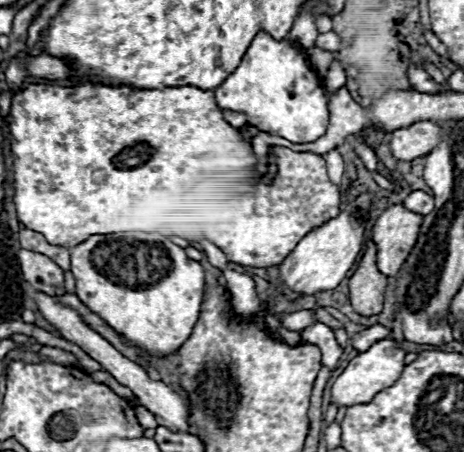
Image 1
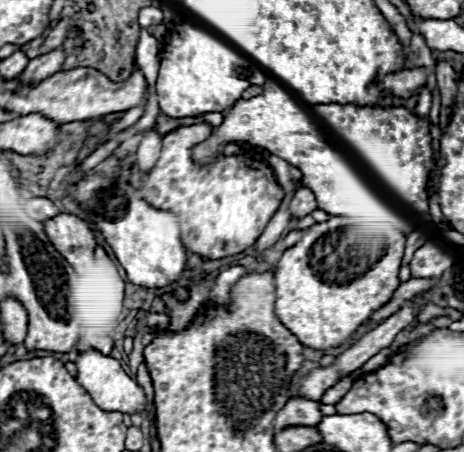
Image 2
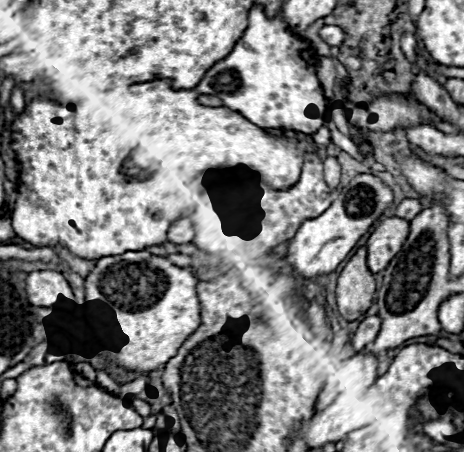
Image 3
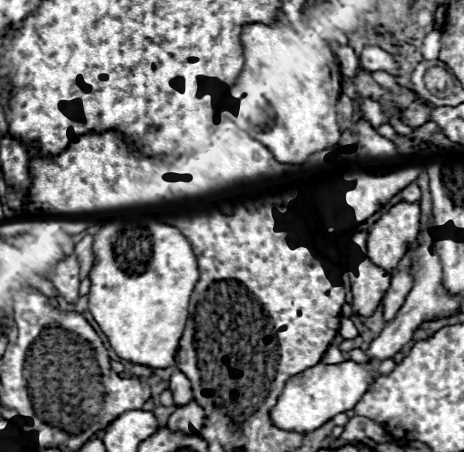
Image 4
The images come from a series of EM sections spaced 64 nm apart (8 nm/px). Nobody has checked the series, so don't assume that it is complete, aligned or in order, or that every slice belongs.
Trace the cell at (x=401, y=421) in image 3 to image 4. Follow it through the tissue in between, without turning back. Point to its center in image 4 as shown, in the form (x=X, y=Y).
(x=459, y=393)

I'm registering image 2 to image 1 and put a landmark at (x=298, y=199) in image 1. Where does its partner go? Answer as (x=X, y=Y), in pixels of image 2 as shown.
(x=194, y=170)

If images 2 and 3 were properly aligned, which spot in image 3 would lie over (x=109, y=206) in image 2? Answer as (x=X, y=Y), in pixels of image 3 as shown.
(x=356, y=207)

